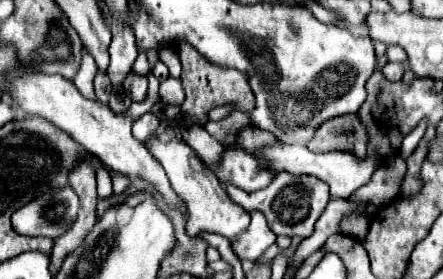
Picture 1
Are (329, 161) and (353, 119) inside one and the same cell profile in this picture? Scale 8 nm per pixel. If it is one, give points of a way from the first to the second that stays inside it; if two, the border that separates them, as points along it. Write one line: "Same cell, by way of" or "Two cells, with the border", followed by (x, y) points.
Two cells, with the border (306, 145), (308, 150), (315, 153), (350, 151), (356, 154), (357, 157), (367, 155)

